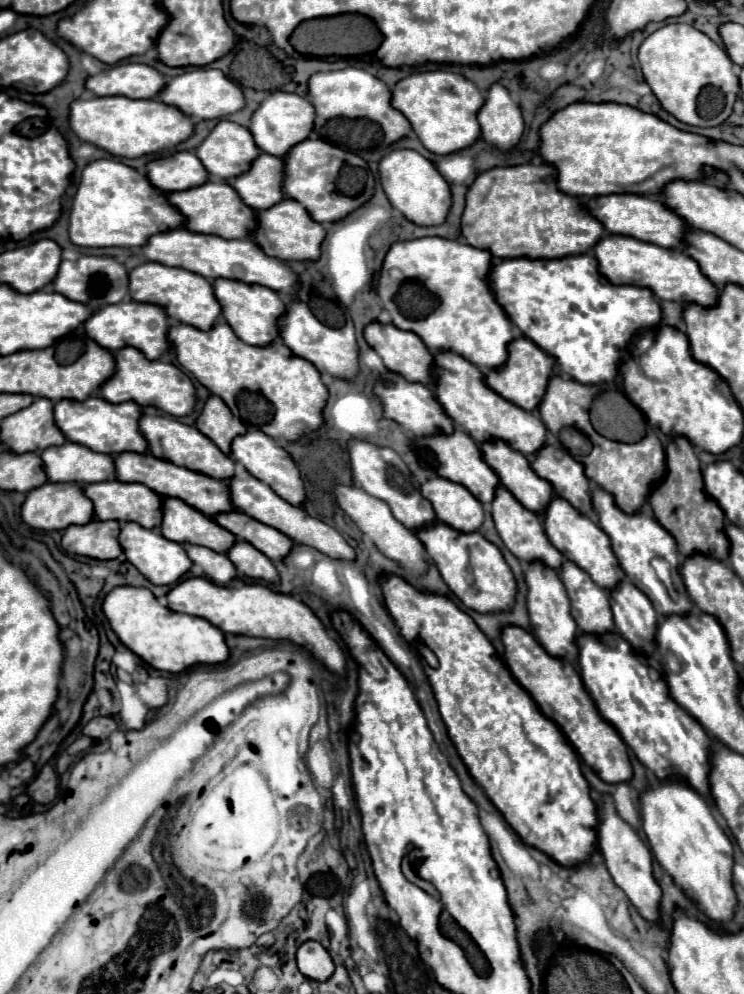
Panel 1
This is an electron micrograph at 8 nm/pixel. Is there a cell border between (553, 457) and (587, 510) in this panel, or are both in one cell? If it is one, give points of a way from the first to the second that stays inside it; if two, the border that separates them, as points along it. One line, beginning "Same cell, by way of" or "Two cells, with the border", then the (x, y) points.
Same cell, by way of (569, 486)

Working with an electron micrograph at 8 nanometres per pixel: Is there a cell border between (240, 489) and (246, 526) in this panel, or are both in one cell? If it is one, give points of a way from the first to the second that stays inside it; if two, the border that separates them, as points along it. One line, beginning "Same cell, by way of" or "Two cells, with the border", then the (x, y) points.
Two cells, with the border (236, 511), (244, 512), (247, 516), (251, 516), (251, 518), (267, 524), (267, 526), (276, 528), (285, 536), (291, 538), (294, 543)

